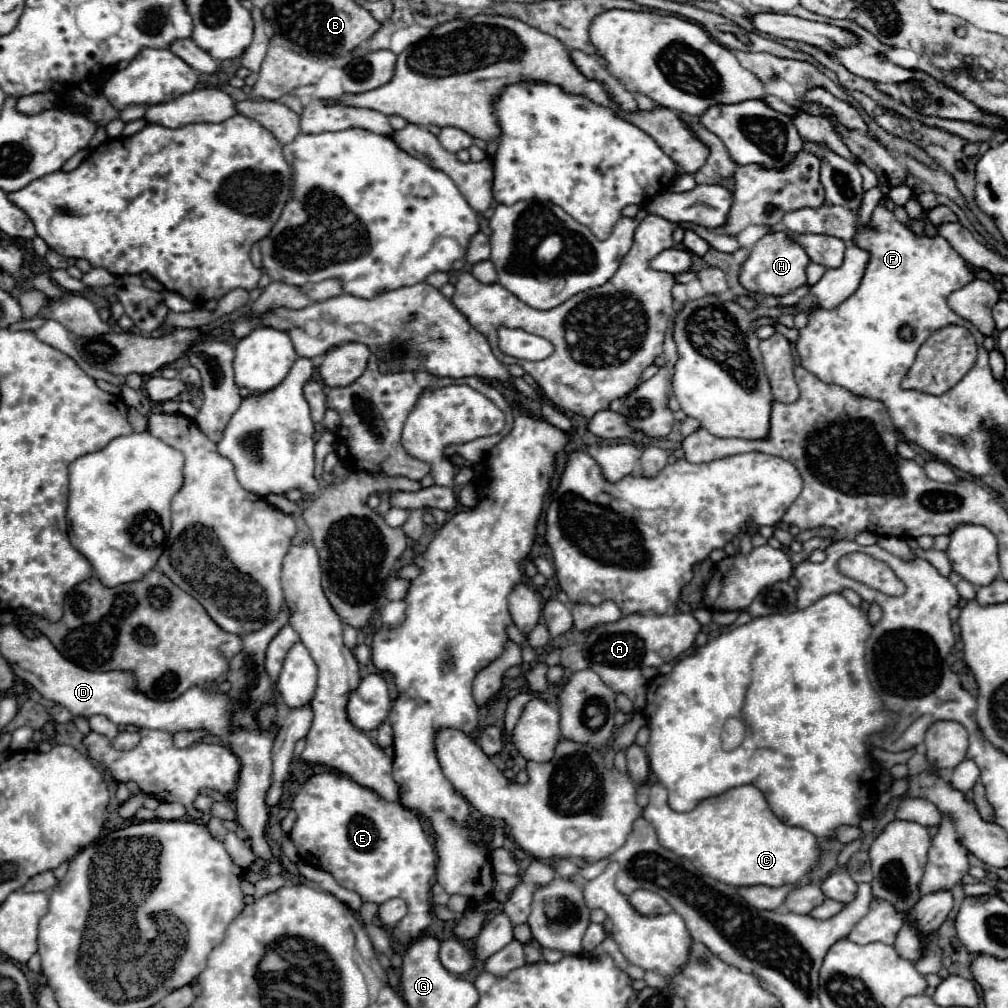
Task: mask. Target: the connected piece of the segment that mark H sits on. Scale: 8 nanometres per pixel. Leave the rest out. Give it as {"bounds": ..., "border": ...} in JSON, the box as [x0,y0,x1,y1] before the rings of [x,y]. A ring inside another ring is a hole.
{"bounds":[739,230,809,296],"border":[[[769,230],[751,250],[751,256],[741,264],[739,282],[747,292],[761,296],[785,296],[807,282],[805,268],[809,264],[807,252],[795,244],[787,230]]]}

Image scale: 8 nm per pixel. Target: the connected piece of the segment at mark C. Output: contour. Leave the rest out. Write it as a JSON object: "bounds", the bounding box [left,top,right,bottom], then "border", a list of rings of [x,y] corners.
{"bounds":[643,782,819,888],"border":[[[655,782],[649,788],[649,804],[643,818],[655,826],[663,848],[691,860],[699,872],[733,888],[795,884],[807,876],[819,860],[817,838],[803,828],[783,824],[769,810],[763,792],[751,784],[705,798],[691,812],[675,812],[667,804],[665,786]]]}

